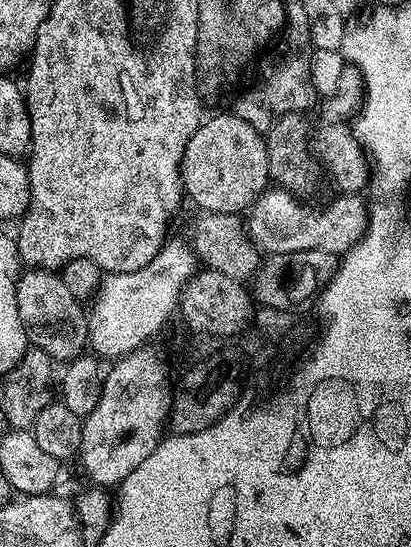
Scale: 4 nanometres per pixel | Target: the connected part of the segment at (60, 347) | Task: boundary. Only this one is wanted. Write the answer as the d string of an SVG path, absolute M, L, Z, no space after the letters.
M24 269L20 272L20 280L16 283L16 296L18 297L18 317L22 317L22 329L26 329L26 337L28 338L29 344L32 347L42 349L42 353L46 353L54 361L71 361L80 356L83 356L85 352L89 350L90 344L88 341L88 317L86 314L86 307L81 300L76 299L74 294L70 293L70 290L63 284L61 276L55 271L41 271L39 269Z

